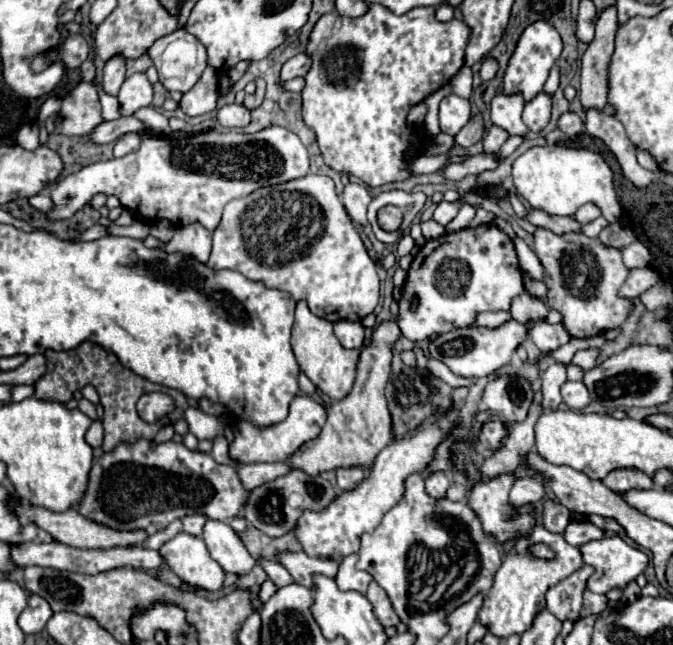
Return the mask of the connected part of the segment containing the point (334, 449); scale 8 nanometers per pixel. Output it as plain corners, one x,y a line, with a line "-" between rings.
386,322
378,326
372,334
372,346
368,346
358,360
356,382
352,392
338,402
332,402
328,410
328,420
318,438
302,444
290,458
292,468
300,468
310,476
316,476
326,470
336,468
366,468
370,470
378,452
392,444
392,414
388,412
388,404
384,398
384,386
390,376
390,360
392,360
392,344
398,340
400,328
396,322

